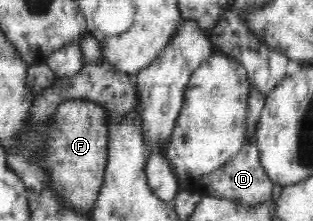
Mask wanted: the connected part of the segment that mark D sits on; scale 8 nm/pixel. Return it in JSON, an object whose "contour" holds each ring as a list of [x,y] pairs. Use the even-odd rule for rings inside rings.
{"contour":[[[250,86],[247,102],[247,141],[242,146],[241,152],[236,154],[230,162],[226,162],[219,169],[213,170],[210,174],[205,174],[206,176],[200,179],[199,194],[202,197],[214,196],[232,201],[242,201],[246,205],[259,205],[271,198],[273,183],[260,164],[256,139],[258,122],[262,114],[262,109],[264,108],[265,97],[258,89]]]}

